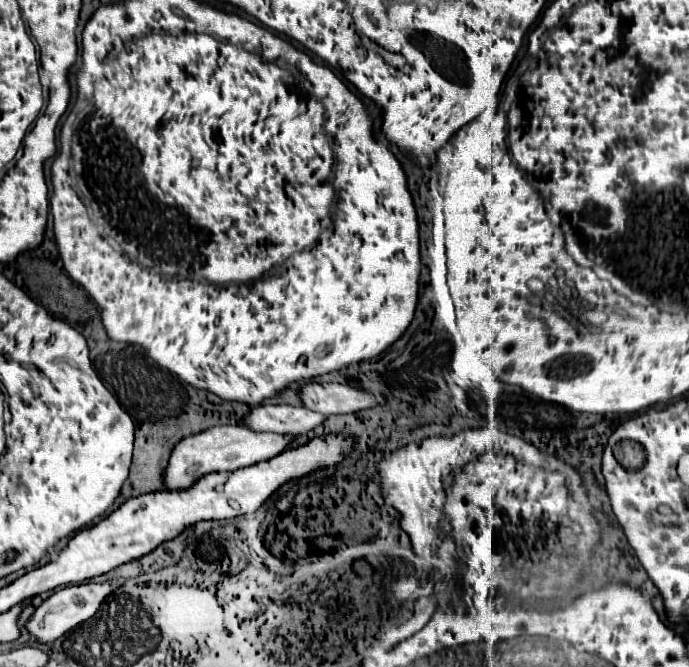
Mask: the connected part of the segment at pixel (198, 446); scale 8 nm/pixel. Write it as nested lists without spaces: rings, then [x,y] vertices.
[[[215,426],[195,436],[183,438],[171,452],[165,470],[165,488],[189,488],[199,476],[207,472],[233,472],[281,454],[297,436],[277,432],[255,432],[245,426]]]

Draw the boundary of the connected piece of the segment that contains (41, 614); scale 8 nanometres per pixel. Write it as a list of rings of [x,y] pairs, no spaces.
[[[111,580],[111,582],[83,582],[83,584],[71,584],[65,586],[61,590],[57,590],[51,598],[47,598],[37,612],[33,614],[33,618],[27,622],[27,630],[39,640],[39,642],[51,642],[59,636],[63,636],[65,632],[73,630],[75,626],[79,626],[81,622],[89,620],[91,616],[97,614],[97,610],[101,608],[101,602],[105,598],[109,598],[117,588],[121,588],[125,584],[125,580]]]

